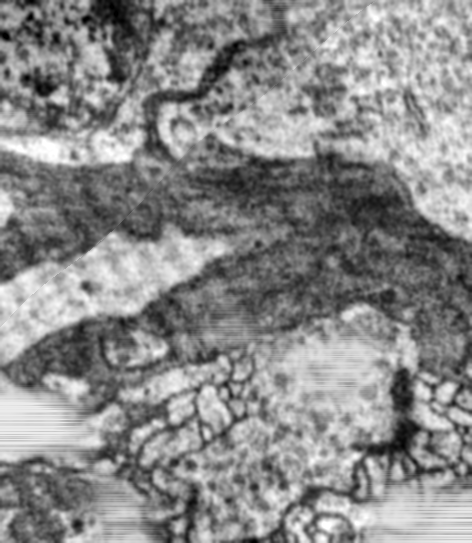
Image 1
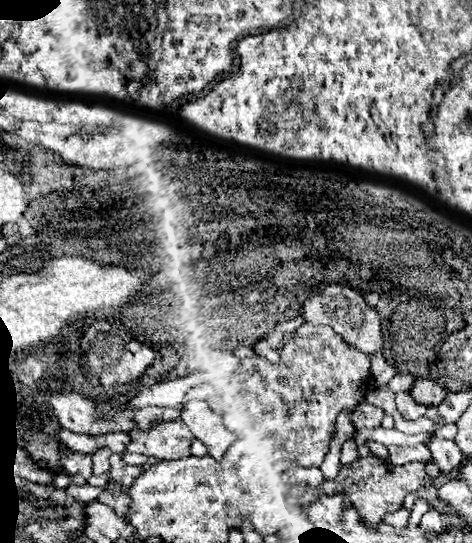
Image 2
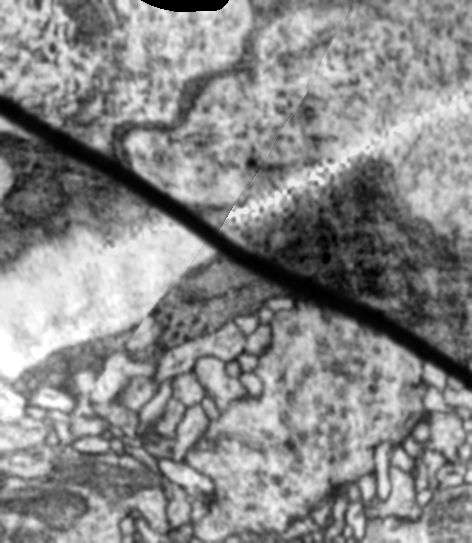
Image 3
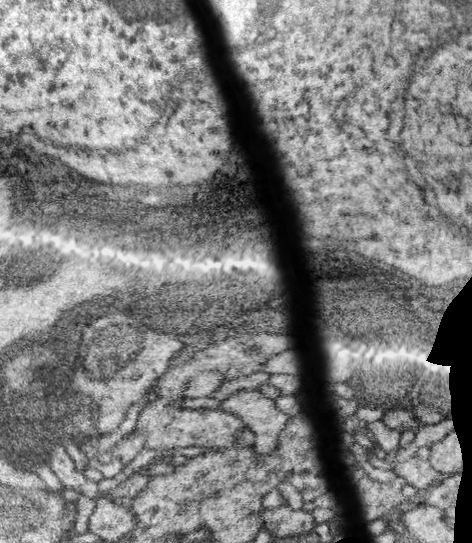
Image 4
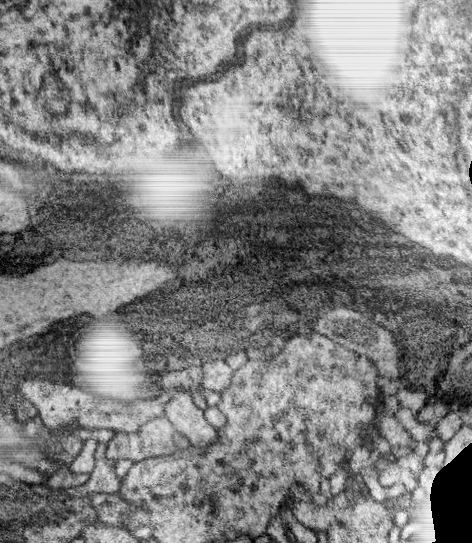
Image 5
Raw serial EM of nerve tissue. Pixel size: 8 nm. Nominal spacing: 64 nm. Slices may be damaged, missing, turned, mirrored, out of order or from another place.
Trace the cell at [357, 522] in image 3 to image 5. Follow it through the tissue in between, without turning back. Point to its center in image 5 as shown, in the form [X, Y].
[306, 538]

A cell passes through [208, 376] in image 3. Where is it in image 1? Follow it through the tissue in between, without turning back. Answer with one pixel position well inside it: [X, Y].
[210, 410]

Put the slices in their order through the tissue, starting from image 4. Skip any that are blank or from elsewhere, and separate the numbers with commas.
4, 2, 5, 1, 3

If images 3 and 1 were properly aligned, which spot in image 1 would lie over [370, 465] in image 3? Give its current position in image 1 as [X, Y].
[356, 478]

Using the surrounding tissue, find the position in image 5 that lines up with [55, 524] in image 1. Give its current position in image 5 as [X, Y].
[25, 541]

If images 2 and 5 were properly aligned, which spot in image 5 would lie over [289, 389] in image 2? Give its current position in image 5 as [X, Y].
[286, 404]

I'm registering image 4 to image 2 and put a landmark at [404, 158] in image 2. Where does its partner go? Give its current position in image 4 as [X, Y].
[381, 149]

